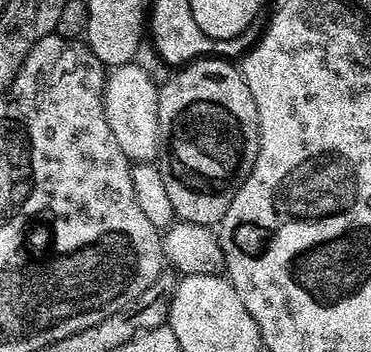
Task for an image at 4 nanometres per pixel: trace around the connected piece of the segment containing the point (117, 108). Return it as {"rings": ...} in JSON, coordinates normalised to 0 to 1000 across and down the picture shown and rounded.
{"rings":[[[356,173],[305,193],[288,210],[286,250],[275,256],[275,295],[313,412],[353,457],[415,457],[426,446],[426,244],[396,207]]]}

